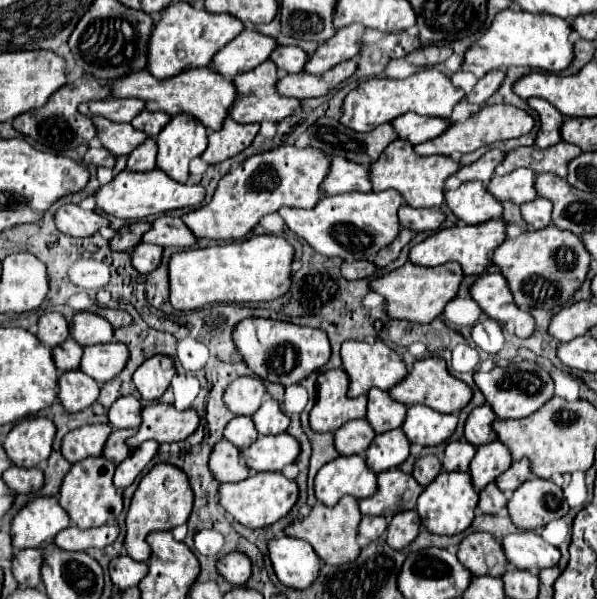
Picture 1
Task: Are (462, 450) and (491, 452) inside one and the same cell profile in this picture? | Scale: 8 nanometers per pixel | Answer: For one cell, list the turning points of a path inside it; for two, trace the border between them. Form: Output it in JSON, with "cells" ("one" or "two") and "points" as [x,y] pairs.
{"cells":"two","points":[[469,472],[470,463],[472,462],[472,459],[474,459],[474,455],[476,454],[477,448]]}

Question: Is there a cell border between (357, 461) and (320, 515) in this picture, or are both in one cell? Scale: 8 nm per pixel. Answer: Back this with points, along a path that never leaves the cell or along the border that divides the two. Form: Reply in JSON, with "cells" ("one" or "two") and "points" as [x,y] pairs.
{"cells":"two","points":[[317,502],[323,503],[328,507],[335,507],[338,501],[346,495],[351,495],[359,500]]}

